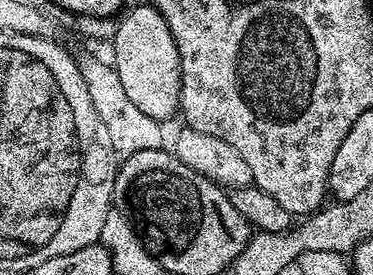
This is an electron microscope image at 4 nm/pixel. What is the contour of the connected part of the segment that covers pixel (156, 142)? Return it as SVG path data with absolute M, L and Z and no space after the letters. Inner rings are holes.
M83 50L75 56L79 72L83 75L83 82L87 85L87 92L91 97L91 104L95 112L102 118L110 135L112 149L120 159L130 157L139 150L161 148L165 152L174 154L182 127L176 123L162 122L143 114L131 98L124 93L123 82L119 79L117 69L108 61L103 62L93 53Z

